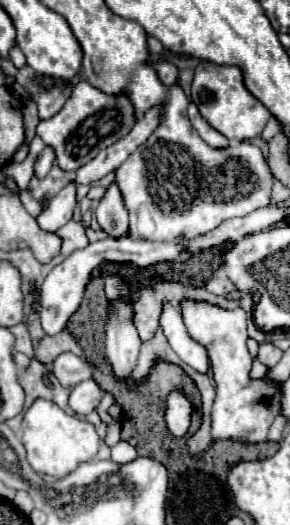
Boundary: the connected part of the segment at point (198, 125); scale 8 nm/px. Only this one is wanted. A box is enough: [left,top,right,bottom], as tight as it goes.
[189,103,229,149]

